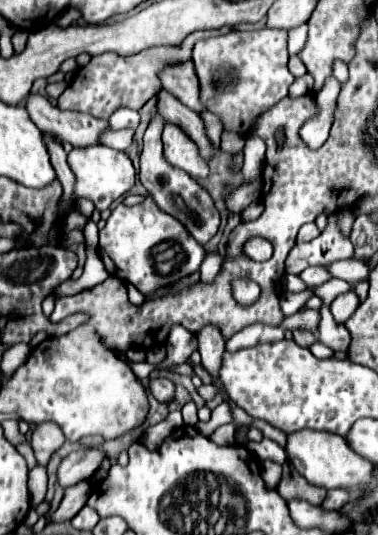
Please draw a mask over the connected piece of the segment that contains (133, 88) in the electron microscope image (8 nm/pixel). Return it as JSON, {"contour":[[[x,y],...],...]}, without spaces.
{"contour":[[[220,27],[220,29],[210,29],[210,31],[194,31],[190,37],[186,37],[180,45],[166,45],[166,47],[152,47],[146,51],[140,51],[130,57],[120,57],[116,53],[104,53],[92,57],[92,61],[82,67],[76,73],[76,79],[66,87],[66,91],[58,97],[58,107],[68,109],[68,111],[80,111],[80,113],[90,113],[98,119],[110,119],[114,109],[126,105],[130,109],[140,109],[148,99],[156,97],[162,91],[162,81],[160,73],[170,67],[184,63],[192,57],[192,47],[198,39],[208,39],[216,35],[226,35],[230,33],[230,27]]]}

